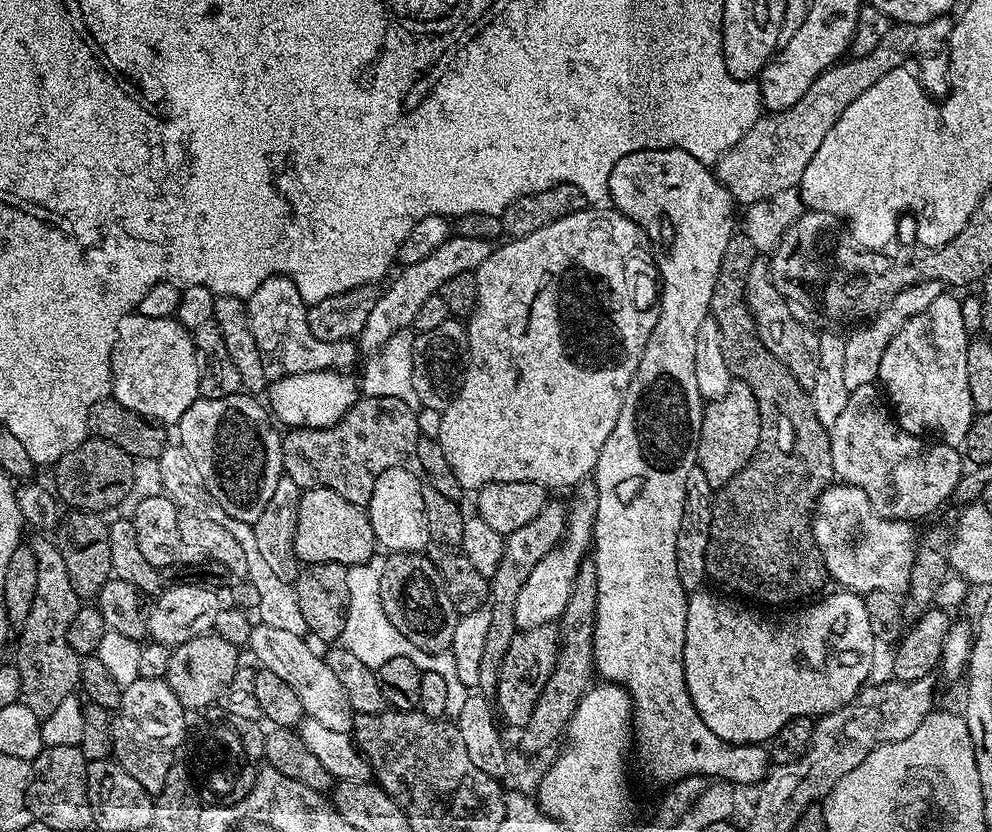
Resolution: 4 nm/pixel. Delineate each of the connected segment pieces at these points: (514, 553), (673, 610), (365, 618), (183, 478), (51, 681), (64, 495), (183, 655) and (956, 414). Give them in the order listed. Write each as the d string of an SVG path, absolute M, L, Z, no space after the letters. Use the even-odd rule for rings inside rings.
M549 499L538 510L538 518L526 522L526 526L514 530L504 541L502 562L498 562L498 570L490 577L490 614L489 632L486 634L486 647L482 649L482 670L485 675L480 677L479 691L484 694L491 693L495 689L497 677L491 676L499 669L508 653L508 647L513 636L517 635L518 629L514 622L514 604L518 598L518 590L522 590L522 582L530 578L530 570L547 552L556 547L561 536L564 535L564 522L566 508L563 503Z
M659 148L658 150L638 150L634 154L626 154L618 158L614 170L610 170L608 183L608 196L611 207L630 218L642 229L652 242L652 250L656 261L658 273L658 307L660 317L646 342L646 350L642 354L642 362L638 362L638 370L628 387L626 398L622 402L622 414L618 414L618 422L614 430L610 430L610 438L606 438L606 446L602 446L602 454L598 454L594 483L598 494L598 514L594 522L592 539L594 541L594 563L597 572L597 606L596 606L596 635L593 638L593 662L595 671L601 681L609 684L618 684L628 691L632 700L632 727L634 729L634 756L644 763L644 768L657 780L661 786L667 786L673 780L681 780L687 776L702 776L705 778L726 778L727 783L733 786L740 784L759 785L770 771L767 747L759 744L728 744L698 714L694 702L690 698L690 690L686 686L684 673L684 643L686 642L686 606L689 593L684 591L682 582L678 582L678 562L676 561L676 547L678 546L678 530L684 513L684 499L686 498L686 478L690 478L690 470L697 467L696 451L698 438L702 430L704 405L706 403L698 394L698 378L694 375L694 342L698 342L698 326L709 319L712 307L710 298L714 294L714 282L718 278L718 266L722 262L722 254L726 254L726 242L734 235L732 228L732 208L734 201L722 182L716 177L715 171L709 165L698 162L694 154L686 154L681 148ZM744 752L748 752L748 768L744 768Z
M377 554L371 556L366 562L353 564L346 574L346 588L350 590L348 599L348 613L346 614L346 626L342 630L340 640L342 647L350 650L354 658L360 659L363 664L373 670L382 666L382 662L390 662L390 658L410 658L414 666L418 666L421 672L433 672L446 681L446 694L452 692L456 696L456 704L460 704L460 696L468 696L470 689L458 682L458 670L454 667L454 658L450 654L433 654L414 646L402 630L398 630L386 618L386 610L382 610L382 598L380 587L382 586L382 570L385 557Z
M172 442L165 447L158 461L158 467L160 467L160 484L164 487L161 488L163 495L170 497L176 503L177 508L202 510L202 515L210 522L218 522L218 526L222 526L222 530L230 530L230 534L234 534L234 538L238 538L242 551L246 553L246 570L248 571L246 578L254 583L259 591L259 603L256 608L256 612L260 616L258 617L259 623L270 626L274 630L287 630L290 634L304 636L308 632L308 627L306 618L302 618L302 610L298 607L296 589L293 585L282 582L282 578L278 578L278 574L274 574L274 569L263 560L262 554L258 550L258 541L254 539L252 525L238 522L238 518L230 518L230 514L226 514L226 510L222 510L222 506L218 506L214 502L214 498L208 493L202 482L202 474L198 474L198 466L194 466L190 454L185 448L181 448L179 443Z
M40 534L30 544L38 566L38 590L34 594L34 606L19 625L20 641L16 644L14 666L20 675L19 703L33 712L40 721L50 718L62 702L62 698L73 695L80 683L81 657L70 650L68 631L74 614L82 607L82 598L70 586L70 574L66 574L66 562L60 548L47 535Z
M85 438L56 461L54 491L69 509L104 514L107 508L118 507L131 494L132 483L136 480L136 468L137 461L126 454L126 450L118 450L114 442Z
M215 634L195 636L186 642L175 645L168 656L168 673L166 679L170 690L178 694L185 709L208 708L212 703L223 697L224 691L230 686L236 669L241 667L242 660L237 645L223 640Z
M951 294L934 298L934 302L930 302L930 306L922 310L922 314L910 317L898 330L898 334L890 338L890 346L886 346L886 354L882 354L878 384L886 393L902 430L915 436L937 432L940 435L937 437L942 438L943 443L953 446L963 445L966 430L970 430L974 419L970 385L966 382L966 350L969 339L970 333L962 323L960 300L952 297Z

